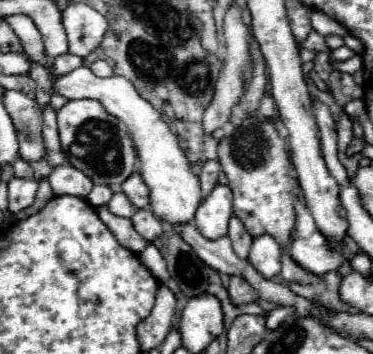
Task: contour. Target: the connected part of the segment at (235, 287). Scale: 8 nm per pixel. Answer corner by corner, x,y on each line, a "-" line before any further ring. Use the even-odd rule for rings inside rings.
230,277
230,285
228,285
228,295
230,295
230,303
240,307
252,301
250,297
250,285
240,279
240,277

